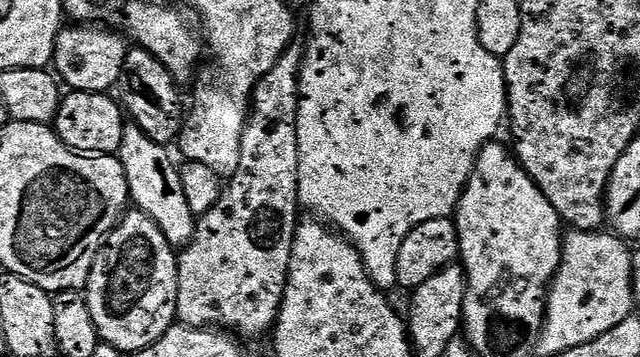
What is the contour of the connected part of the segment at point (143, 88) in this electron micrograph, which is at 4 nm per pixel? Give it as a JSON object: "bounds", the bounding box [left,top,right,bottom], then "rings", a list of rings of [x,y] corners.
{"bounds":[117,49,185,145],"rings":[[[142,49],[128,50],[123,62],[123,72],[119,74],[117,84],[118,102],[129,116],[130,122],[149,137],[149,141],[171,145],[179,138],[179,130],[183,128],[185,107],[179,96],[180,86],[153,53]]]}

